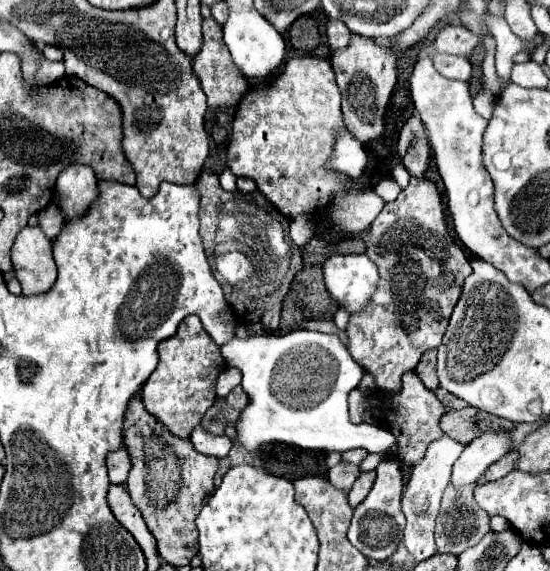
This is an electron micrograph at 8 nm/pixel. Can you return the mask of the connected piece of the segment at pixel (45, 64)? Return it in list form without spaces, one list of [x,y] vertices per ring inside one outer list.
[[[41,55],[41,65],[35,73],[35,83],[55,83],[57,79],[61,79],[65,75],[65,65],[63,61],[47,61],[43,55]]]

